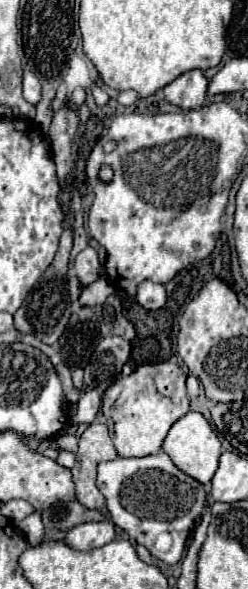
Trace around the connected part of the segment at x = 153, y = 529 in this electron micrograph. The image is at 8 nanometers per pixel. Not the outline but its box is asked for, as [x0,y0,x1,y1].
[97,451,207,565]

